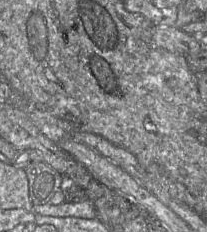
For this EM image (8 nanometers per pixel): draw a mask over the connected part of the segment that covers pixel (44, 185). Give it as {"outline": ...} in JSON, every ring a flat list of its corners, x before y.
{"outline":[[45,162,34,163,25,169,29,181,30,199,34,206,50,203,54,194,64,185,64,177]]}

